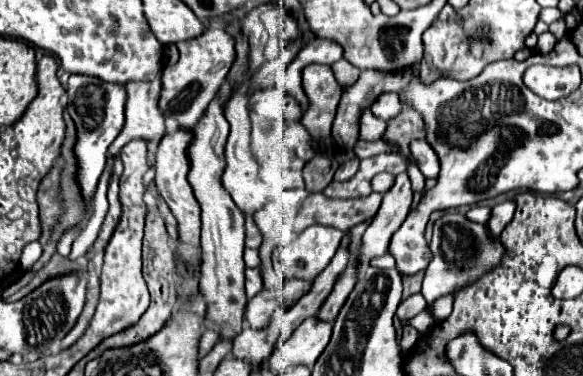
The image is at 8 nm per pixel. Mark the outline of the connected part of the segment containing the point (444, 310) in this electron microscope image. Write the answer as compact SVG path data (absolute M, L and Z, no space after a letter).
M446 295L446 299L438 299L438 303L434 303L434 319L436 321L444 321L448 315L450 315L450 311L452 311L452 301L454 301L454 297L452 295Z

